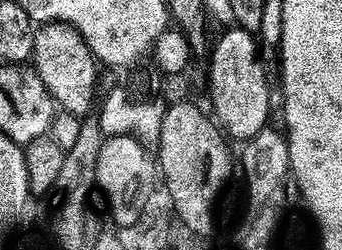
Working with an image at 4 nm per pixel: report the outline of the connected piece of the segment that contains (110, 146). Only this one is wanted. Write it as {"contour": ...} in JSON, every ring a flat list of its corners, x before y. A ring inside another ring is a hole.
{"contour":[[132,135,120,136,104,138,102,150,99,151,96,179,96,188,105,192,109,209,117,216,118,226,135,223,143,215,151,191,159,186,158,158,145,150,146,142]]}

